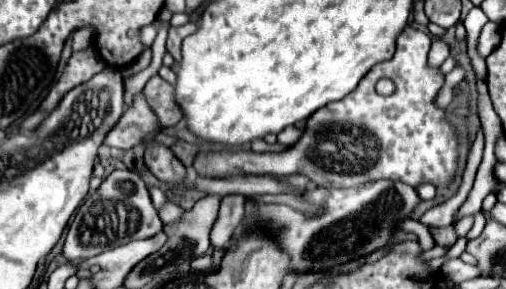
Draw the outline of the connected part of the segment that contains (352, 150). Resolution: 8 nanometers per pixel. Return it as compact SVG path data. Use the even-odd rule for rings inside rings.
M407 25L407 27L401 31L401 35L397 37L397 51L395 51L393 59L383 61L383 63L377 63L377 65L375 65L375 67L373 67L373 69L371 69L371 71L369 71L369 73L359 81L357 89L355 89L355 91L351 91L351 95L347 95L347 97L343 97L341 101L329 103L329 105L321 107L319 111L315 111L315 113L307 119L305 129L303 129L303 135L301 135L301 139L299 139L295 145L291 145L291 147L287 147L285 151L279 151L279 153L219 151L219 153L199 155L199 157L195 159L195 169L197 169L197 173L199 173L199 175L207 175L207 177L227 177L227 175L247 175L247 173L251 173L251 175L271 175L271 177L279 177L279 179L289 177L289 175L293 175L293 173L299 173L299 175L309 177L317 187L339 187L339 189L355 187L355 185L363 185L363 183L377 181L377 179L401 181L401 183L411 185L413 189L417 189L417 187L419 187L419 185L423 185L423 183L431 183L431 185L435 185L435 187L447 187L447 185L451 185L451 183L453 183L453 177L455 177L455 173L457 173L457 161L459 161L459 137L457 137L457 131L455 131L453 123L447 119L447 111L445 111L443 107L439 107L439 105L437 105L437 95L439 95L439 91L441 91L441 89L443 89L443 85L445 85L445 75L441 73L441 69L437 69L437 67L429 67L429 63L427 63L429 45L431 45L431 37L429 37L427 33L417 31L417 29L413 29L413 27L409 27L409 25ZM383 77L387 77L387 79L391 79L391 81L395 83L395 91L393 91L391 95L387 95L387 97L385 97L385 95L379 95L379 93L375 91L377 81L379 81L379 79L383 79Z

